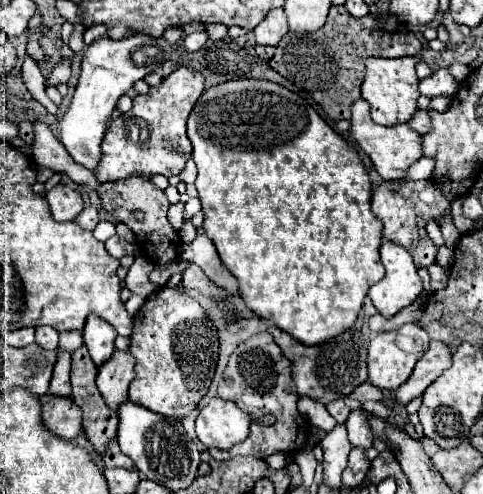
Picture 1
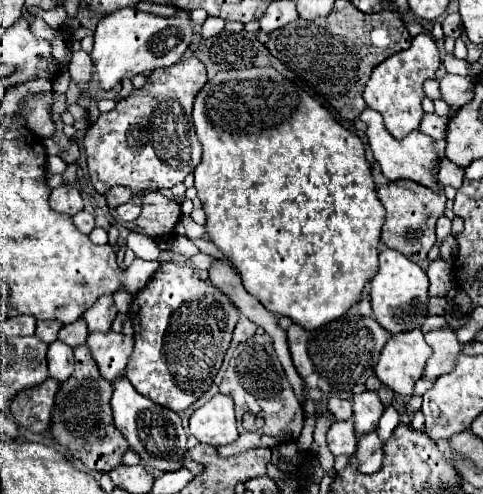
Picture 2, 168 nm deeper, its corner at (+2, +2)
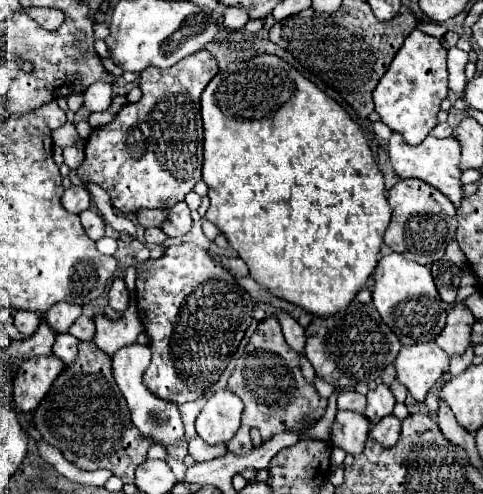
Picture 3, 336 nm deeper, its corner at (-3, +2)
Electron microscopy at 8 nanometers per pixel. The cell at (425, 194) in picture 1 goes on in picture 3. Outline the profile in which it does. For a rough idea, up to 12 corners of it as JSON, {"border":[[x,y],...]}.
{"border":[[399,180],[387,200],[385,244],[419,264],[441,260],[455,206],[423,180]]}

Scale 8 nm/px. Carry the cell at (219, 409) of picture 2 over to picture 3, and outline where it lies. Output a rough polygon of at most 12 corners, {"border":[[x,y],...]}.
{"border":[[217,390],[197,416],[207,444],[227,444],[239,430],[243,402]]}

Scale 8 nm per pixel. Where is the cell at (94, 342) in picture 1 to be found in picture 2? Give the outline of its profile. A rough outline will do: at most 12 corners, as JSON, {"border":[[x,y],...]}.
{"border":[[112,294],[102,296],[82,318],[90,332],[108,332],[116,310]]}

